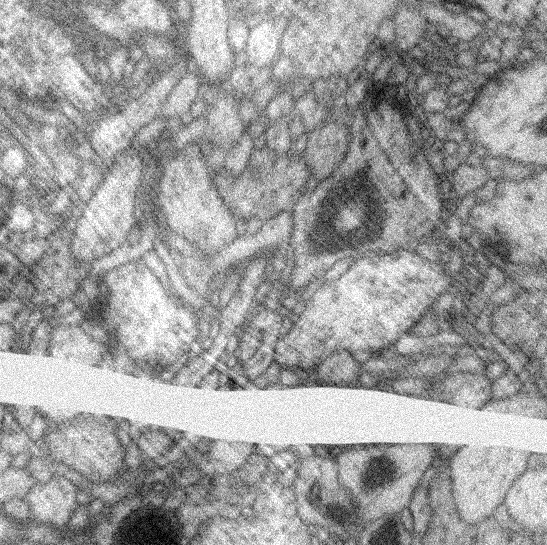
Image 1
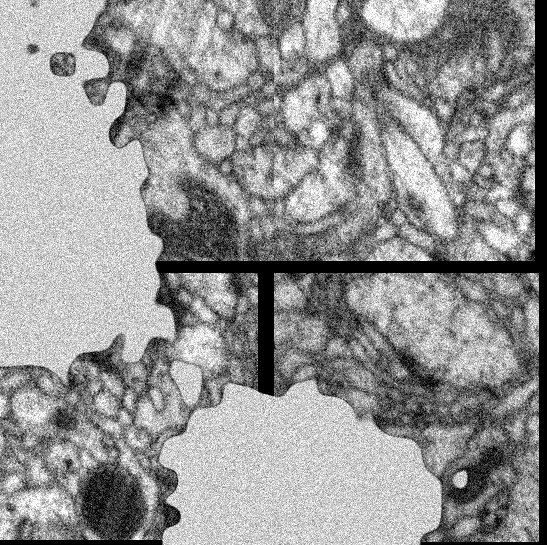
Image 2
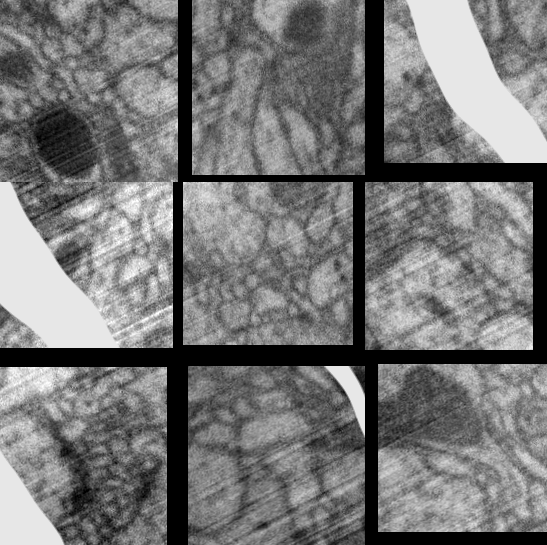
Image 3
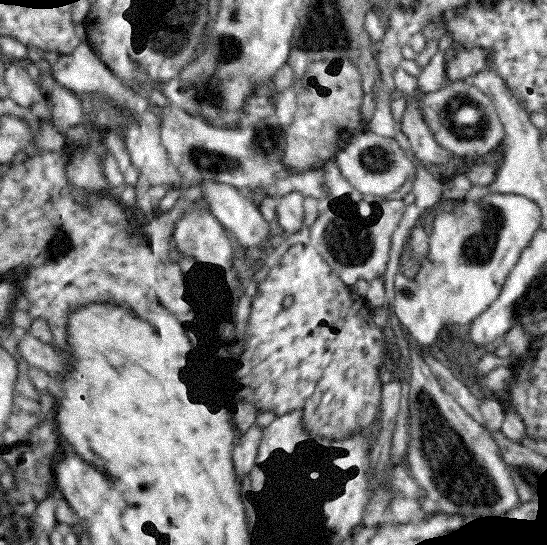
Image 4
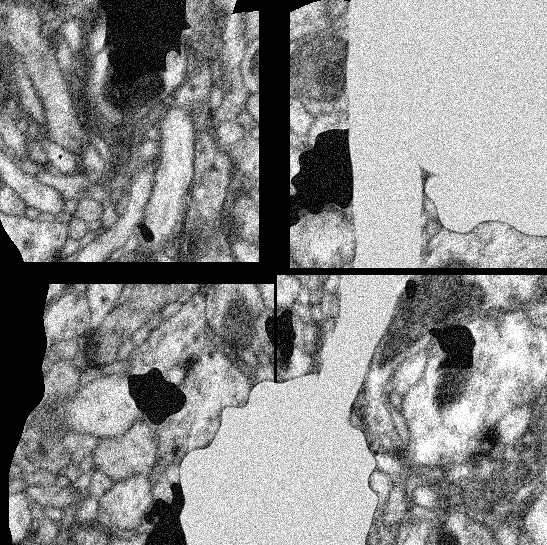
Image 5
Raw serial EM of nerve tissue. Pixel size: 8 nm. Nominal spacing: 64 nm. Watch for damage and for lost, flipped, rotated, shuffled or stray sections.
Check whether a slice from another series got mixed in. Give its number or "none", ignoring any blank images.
4

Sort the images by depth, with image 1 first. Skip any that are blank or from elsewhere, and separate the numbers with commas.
1, 2, 3, 5

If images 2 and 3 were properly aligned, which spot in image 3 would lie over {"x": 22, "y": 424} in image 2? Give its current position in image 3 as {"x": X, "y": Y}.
{"x": 156, "y": 229}

